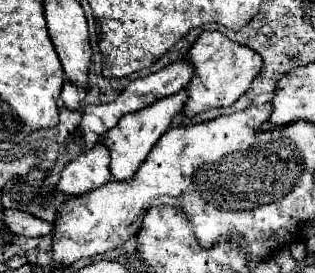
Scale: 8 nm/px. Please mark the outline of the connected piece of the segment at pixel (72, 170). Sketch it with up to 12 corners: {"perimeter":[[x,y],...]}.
{"perimeter":[[102,142],[64,166],[58,190],[80,196],[110,182]]}

